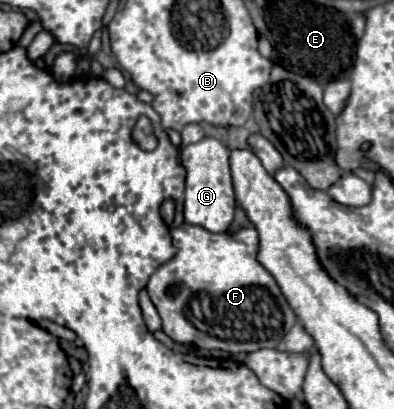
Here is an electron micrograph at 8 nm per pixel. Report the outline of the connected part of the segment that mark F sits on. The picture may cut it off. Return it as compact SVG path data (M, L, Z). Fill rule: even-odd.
M182 224L172 230L176 256L160 266L148 280L148 294L156 306L164 332L178 344L190 344L202 350L224 350L230 354L276 348L286 332L296 324L296 314L282 296L272 274L258 262L256 228L240 228L234 234L212 234L200 226ZM234 236L246 236L246 244Z

